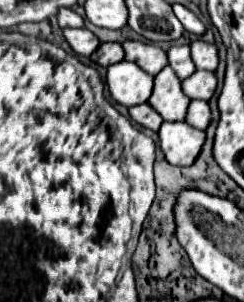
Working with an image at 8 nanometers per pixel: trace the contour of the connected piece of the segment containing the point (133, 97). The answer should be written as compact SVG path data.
M128 61L110 65L106 73L106 85L112 99L124 107L146 103L152 93L152 81L152 75Z

